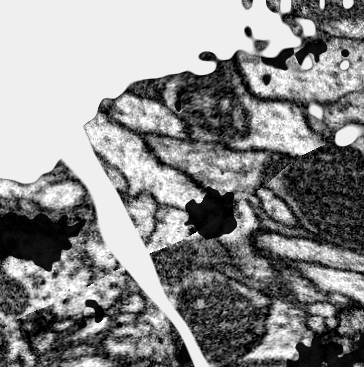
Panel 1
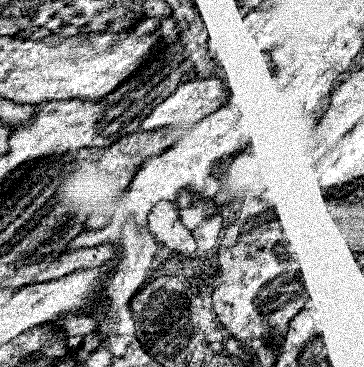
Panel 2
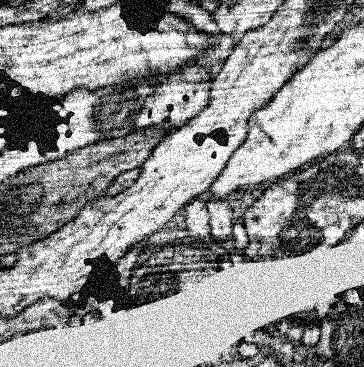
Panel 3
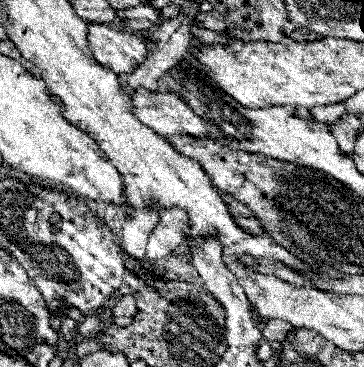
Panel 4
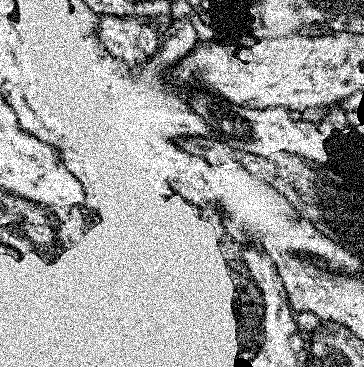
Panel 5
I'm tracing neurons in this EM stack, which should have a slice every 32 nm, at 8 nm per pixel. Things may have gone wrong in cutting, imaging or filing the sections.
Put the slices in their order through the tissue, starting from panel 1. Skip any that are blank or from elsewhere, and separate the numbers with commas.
1, 2, 4, 5, 3

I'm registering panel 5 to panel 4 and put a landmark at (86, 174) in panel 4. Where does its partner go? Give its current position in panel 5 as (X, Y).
(46, 183)

